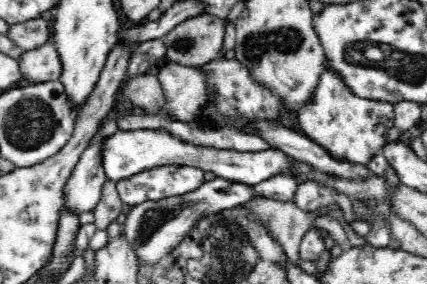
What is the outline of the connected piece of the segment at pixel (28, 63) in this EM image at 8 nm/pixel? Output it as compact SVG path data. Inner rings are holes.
M52 41L44 42L36 49L24 50L24 55L16 62L22 79L31 84L59 80L62 73L62 62Z

